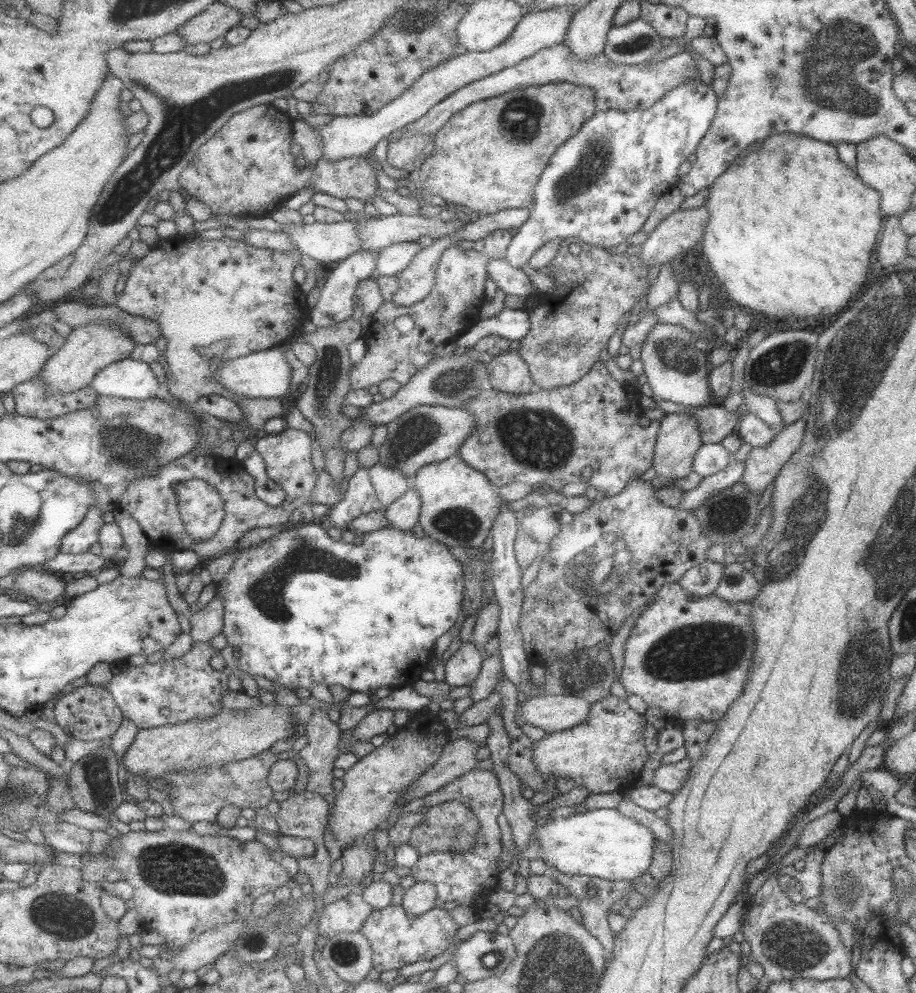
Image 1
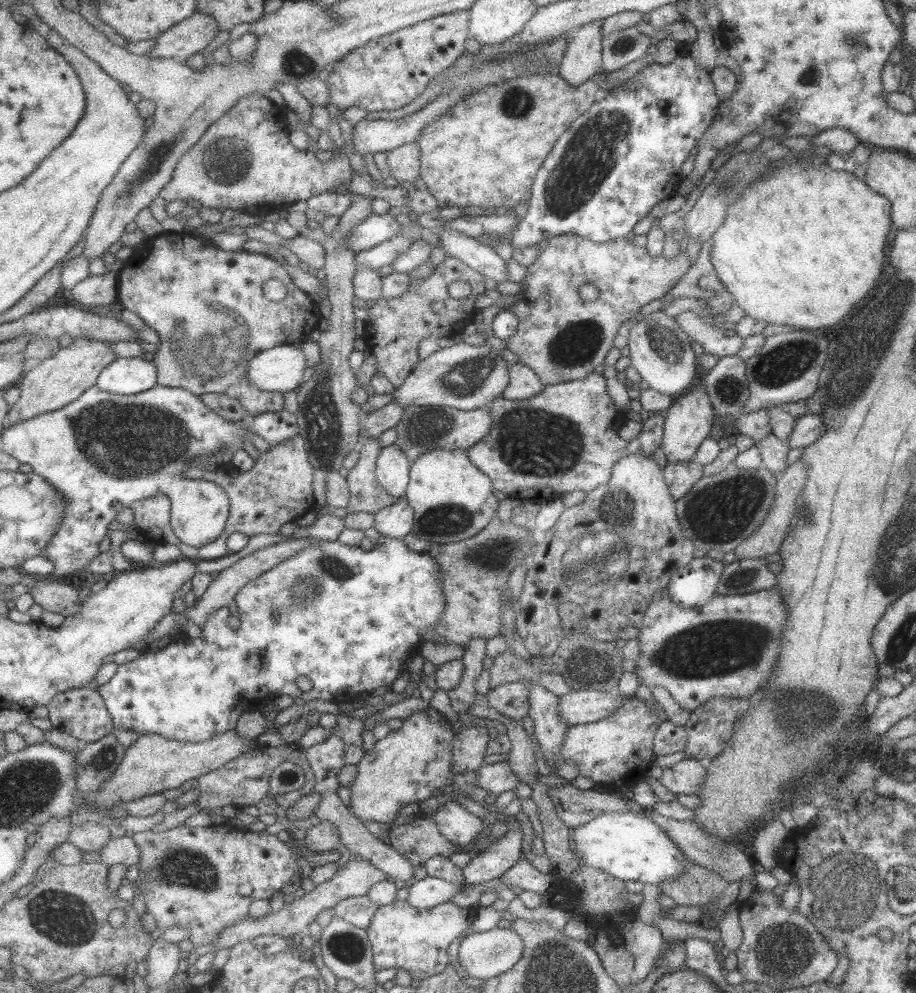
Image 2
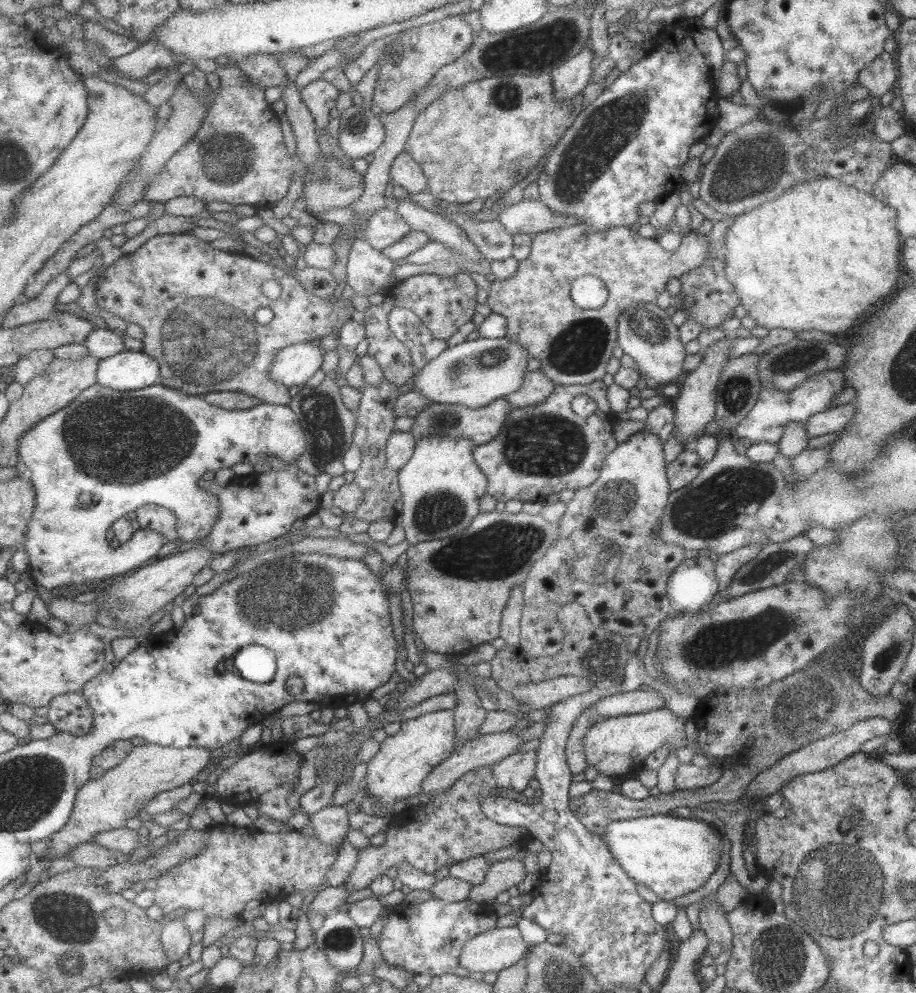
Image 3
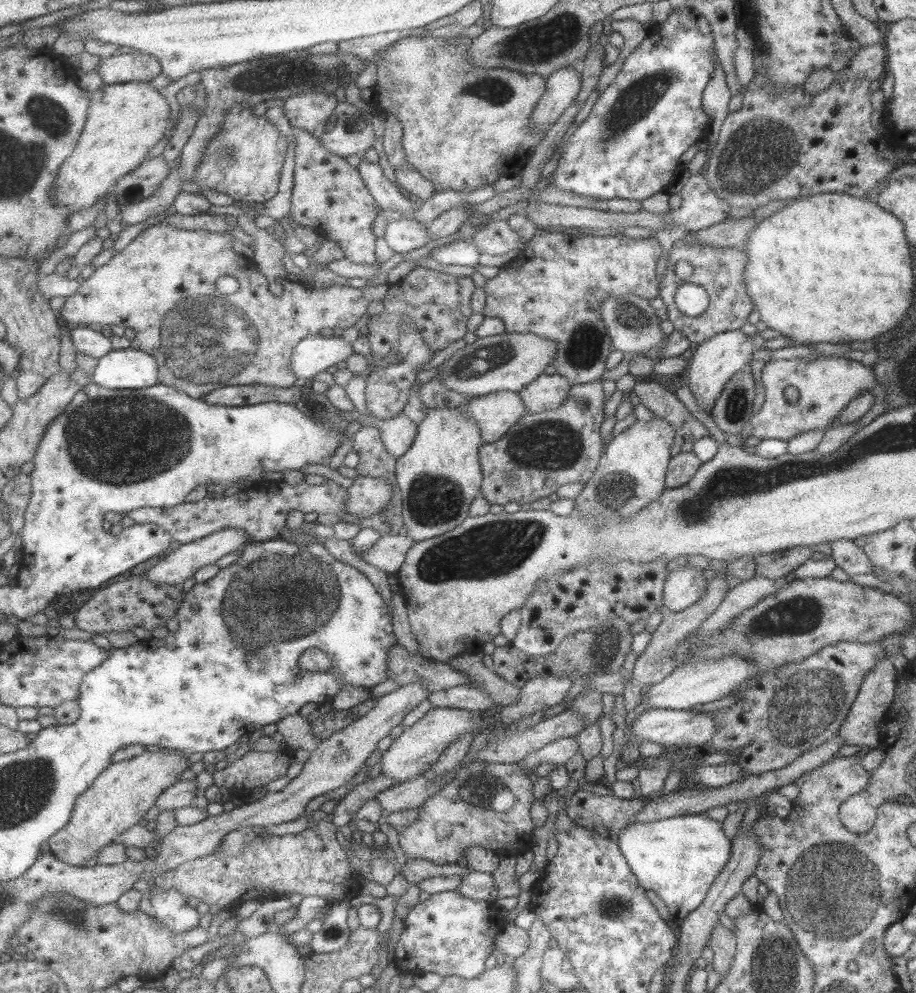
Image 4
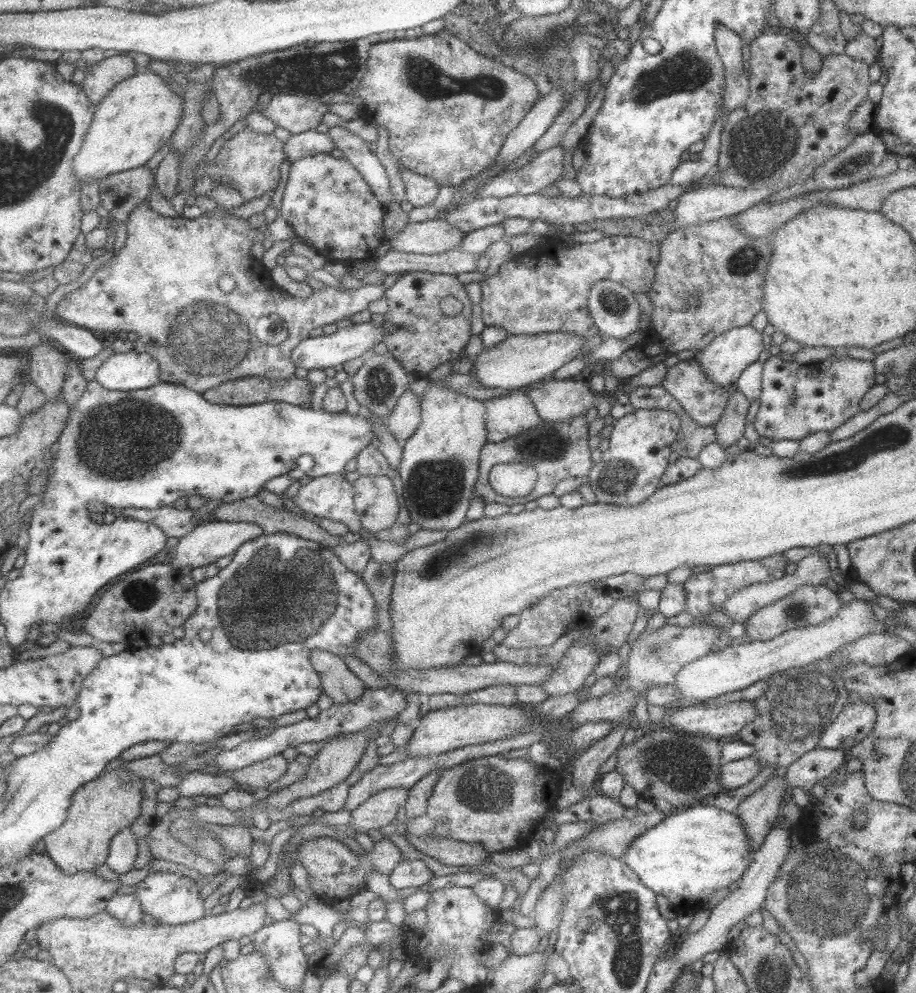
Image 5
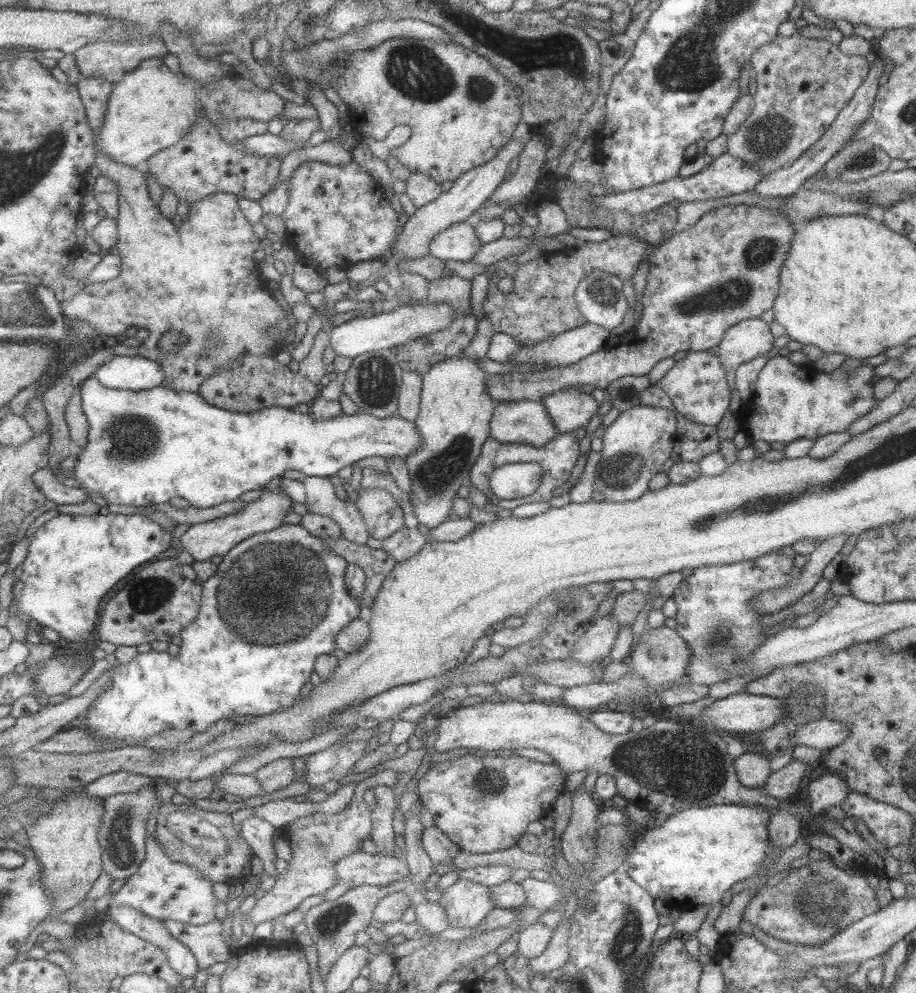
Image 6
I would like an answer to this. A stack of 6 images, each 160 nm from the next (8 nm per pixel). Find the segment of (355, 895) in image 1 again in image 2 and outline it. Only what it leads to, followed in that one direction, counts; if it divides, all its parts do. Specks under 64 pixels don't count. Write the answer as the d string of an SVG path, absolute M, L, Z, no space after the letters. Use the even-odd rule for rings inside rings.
M367 895L351 896L341 900L333 906L333 917L339 918L359 929L367 929L371 923L371 918L378 908L373 904Z

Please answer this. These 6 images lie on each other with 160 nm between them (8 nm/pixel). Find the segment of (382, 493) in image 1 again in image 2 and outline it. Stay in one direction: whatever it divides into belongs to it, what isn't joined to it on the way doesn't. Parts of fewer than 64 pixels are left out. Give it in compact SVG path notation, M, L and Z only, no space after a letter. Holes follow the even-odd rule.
M395 443L382 448L375 460L375 480L385 492L395 498L405 494L409 482L410 468L408 458Z

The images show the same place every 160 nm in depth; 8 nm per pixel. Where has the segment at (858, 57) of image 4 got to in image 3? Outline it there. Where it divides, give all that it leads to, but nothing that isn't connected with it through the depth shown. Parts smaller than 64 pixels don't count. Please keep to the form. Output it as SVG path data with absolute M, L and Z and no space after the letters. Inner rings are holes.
M880 52L857 74L857 85L869 91L871 97L880 97L896 86L895 62L888 52Z

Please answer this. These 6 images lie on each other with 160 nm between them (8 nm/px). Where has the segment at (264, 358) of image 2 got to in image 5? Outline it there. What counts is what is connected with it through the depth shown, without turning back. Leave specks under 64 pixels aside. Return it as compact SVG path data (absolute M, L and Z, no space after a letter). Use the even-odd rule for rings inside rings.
M368 321L361 322L360 324L353 323L352 326L337 329L333 334L327 336L323 336L322 334L315 338L308 336L305 340L295 345L290 354L290 361L295 367L300 366L305 370L318 368L331 372L334 369L338 369L341 364L348 360L362 357L364 353L371 352L373 344L382 342L385 333L386 330L383 325L376 326L371 321Z

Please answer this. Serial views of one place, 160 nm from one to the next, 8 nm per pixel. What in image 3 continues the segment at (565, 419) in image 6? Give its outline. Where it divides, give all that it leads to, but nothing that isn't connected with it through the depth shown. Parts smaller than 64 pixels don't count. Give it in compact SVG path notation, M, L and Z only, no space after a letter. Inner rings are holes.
M540 370L526 371L521 386L515 392L504 396L504 398L512 407L517 408L539 404L551 394L555 385Z

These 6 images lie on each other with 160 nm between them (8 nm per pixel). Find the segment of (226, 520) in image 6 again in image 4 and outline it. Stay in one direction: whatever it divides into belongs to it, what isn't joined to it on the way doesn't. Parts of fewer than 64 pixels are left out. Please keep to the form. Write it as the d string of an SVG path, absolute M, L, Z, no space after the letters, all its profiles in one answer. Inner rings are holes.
M231 527L214 532L205 538L200 538L187 544L182 543L177 549L172 550L169 555L146 572L144 577L160 585L182 586L185 580L194 578L194 575L200 569L215 564L217 560L221 560L223 556L227 556L230 552L239 552L248 542L247 533L243 529Z

